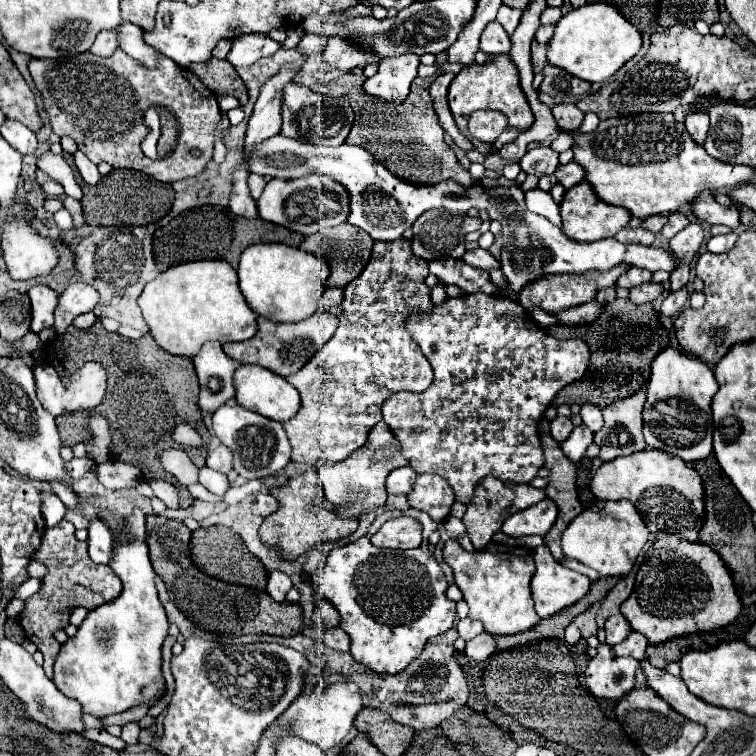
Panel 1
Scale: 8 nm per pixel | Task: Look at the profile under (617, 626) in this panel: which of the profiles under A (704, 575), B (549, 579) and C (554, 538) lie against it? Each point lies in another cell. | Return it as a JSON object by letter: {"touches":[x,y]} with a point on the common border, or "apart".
{"A":{"touches":[627,620]},"B":"apart","C":"apart"}

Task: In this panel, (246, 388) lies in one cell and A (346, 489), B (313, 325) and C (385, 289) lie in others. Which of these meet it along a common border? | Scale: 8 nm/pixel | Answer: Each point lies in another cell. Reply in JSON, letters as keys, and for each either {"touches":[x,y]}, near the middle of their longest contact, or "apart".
{"A":"apart","B":{"touches":[266,369]},"C":{"touches":[299,399]}}

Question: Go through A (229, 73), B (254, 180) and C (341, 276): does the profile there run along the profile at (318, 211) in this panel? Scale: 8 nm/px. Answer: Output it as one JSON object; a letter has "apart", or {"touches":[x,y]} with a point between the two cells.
{"A":"apart","B":{"touches":[263,190]},"C":{"touches":[326,227]}}

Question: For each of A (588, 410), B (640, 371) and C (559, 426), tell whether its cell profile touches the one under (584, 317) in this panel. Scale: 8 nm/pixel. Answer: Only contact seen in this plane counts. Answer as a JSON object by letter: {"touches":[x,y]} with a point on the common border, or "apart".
{"A":"apart","B":{"touches":[584,323]},"C":"apart"}

